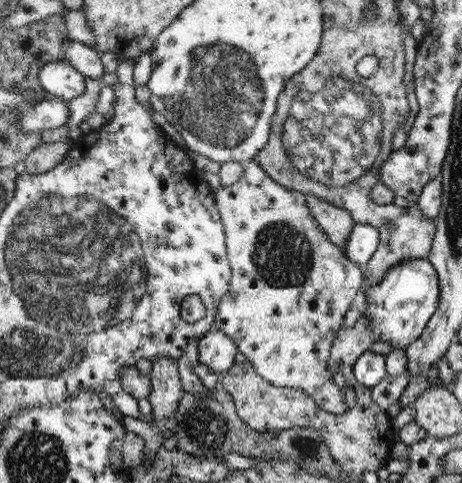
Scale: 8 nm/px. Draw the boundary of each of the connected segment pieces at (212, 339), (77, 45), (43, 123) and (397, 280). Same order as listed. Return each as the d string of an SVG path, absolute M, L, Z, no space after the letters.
M213 328L200 338L198 354L200 355L200 364L205 364L214 370L214 374L222 377L234 364L238 351L232 339Z
M76 41L66 42L65 61L70 63L76 70L79 70L84 77L90 77L99 81L104 74L104 66L100 54L94 48Z
M52 96L52 98L46 98L40 103L36 103L34 107L22 111L20 119L18 119L18 126L20 126L18 130L22 134L42 132L64 126L66 119L68 119L67 102Z
M410 258L389 269L377 286L367 290L366 311L362 316L368 317L368 326L379 336L379 341L393 344L393 350L406 350L421 337L430 318L440 309L438 278L433 263L427 259Z

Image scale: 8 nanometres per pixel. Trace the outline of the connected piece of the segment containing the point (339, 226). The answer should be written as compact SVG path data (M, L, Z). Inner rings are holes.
M304 194L306 202L309 203L310 210L314 218L325 229L329 238L340 247L344 252L348 236L352 232L352 227L357 222L351 214L342 207L335 207L334 204L322 200L312 194Z

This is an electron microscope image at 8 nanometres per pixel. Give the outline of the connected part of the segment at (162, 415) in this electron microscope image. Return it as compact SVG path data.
M158 357L151 361L152 367L147 376L150 378L152 384L152 391L148 395L147 400L152 405L154 411L154 420L172 419L173 413L177 410L179 401L181 400L184 390L181 385L181 378L179 377L179 370L177 360L172 357Z

